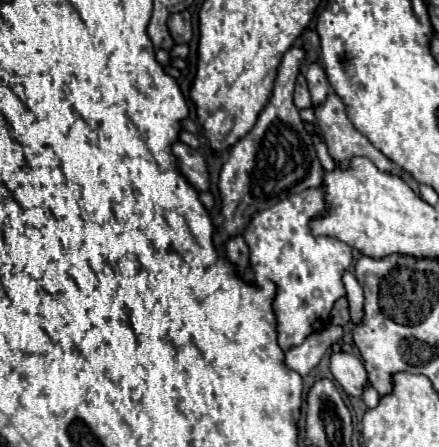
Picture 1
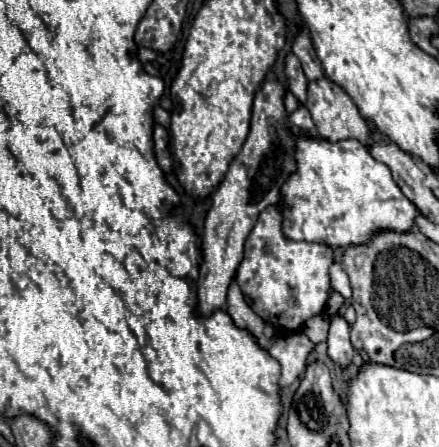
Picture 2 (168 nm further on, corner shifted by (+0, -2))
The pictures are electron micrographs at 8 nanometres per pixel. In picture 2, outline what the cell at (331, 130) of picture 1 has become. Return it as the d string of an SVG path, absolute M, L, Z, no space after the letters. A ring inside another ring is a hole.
M326 76L320 80L312 80L308 82L308 100L306 100L306 108L312 114L312 120L316 124L316 130L322 138L328 138L332 142L340 140L340 138L356 138L360 142L364 142L364 146L372 144L368 142L368 124L366 120L360 116L356 104L352 102L352 98L332 80L328 80Z

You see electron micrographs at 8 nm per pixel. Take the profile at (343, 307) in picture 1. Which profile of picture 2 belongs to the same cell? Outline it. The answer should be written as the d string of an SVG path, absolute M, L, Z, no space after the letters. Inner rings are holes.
M330 292L330 296L328 296L328 302L326 302L326 308L324 308L324 314L336 314L338 310L340 310L340 306L342 306L342 302L344 302L344 298L338 294L338 292Z

